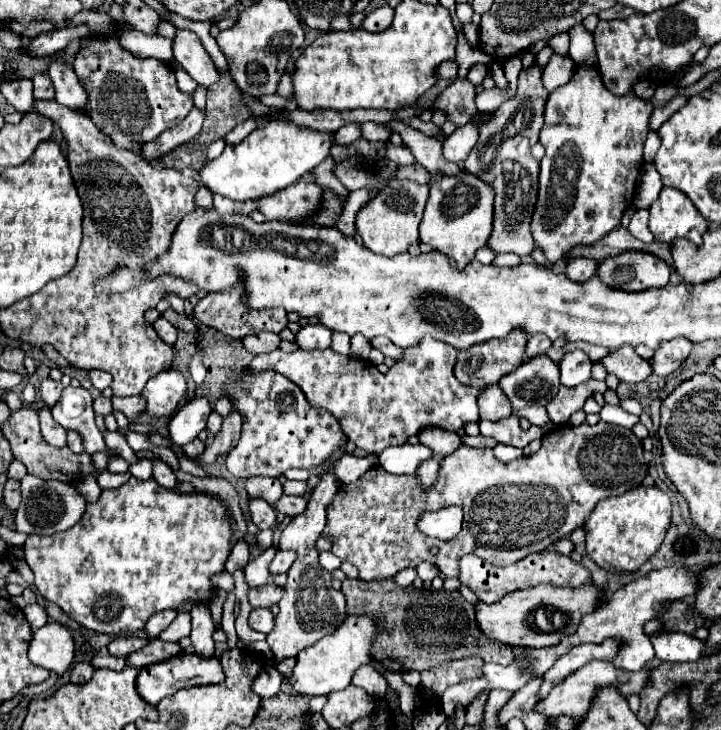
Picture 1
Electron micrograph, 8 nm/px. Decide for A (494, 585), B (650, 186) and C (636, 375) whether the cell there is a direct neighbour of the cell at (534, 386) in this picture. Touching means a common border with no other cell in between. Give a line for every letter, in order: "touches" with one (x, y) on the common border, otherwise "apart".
A: apart
B: apart
C: apart

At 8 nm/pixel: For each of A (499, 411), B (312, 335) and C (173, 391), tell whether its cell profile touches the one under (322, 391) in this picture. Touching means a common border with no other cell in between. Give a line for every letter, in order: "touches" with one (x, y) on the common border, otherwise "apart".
A: touches (477, 404)
B: touches (314, 349)
C: apart

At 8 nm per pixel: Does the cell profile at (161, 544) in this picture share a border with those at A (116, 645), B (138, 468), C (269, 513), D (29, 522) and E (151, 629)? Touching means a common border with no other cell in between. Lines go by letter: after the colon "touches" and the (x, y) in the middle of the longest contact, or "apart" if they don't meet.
A: touches (124, 636)
B: touches (141, 479)
C: apart
D: touches (65, 529)
E: touches (158, 612)

